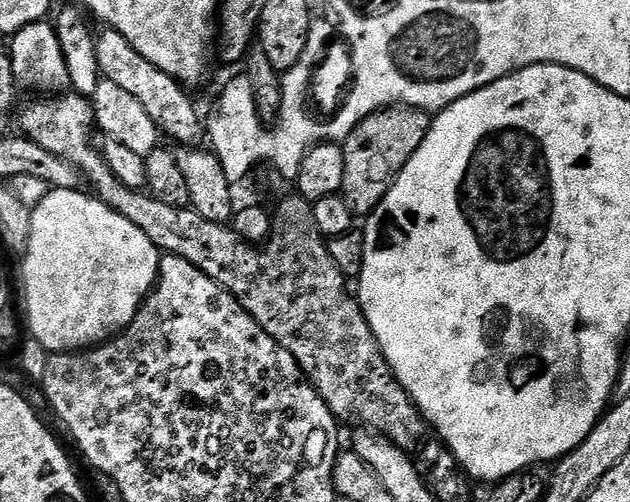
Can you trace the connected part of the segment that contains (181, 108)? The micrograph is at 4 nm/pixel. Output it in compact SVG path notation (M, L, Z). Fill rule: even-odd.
M103 30L95 36L95 57L100 77L123 87L132 98L137 98L164 137L172 136L179 146L195 146L204 139L205 120L202 115L199 117L194 102L187 97L188 89L165 74L165 70L153 66L149 58L137 54L135 47L120 32Z

